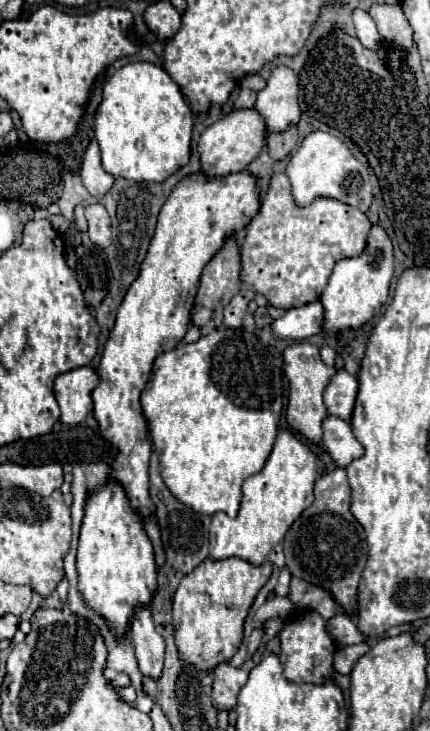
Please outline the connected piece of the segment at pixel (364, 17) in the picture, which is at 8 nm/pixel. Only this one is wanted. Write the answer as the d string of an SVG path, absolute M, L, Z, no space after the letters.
M361 8L353 10L353 24L355 32L357 32L357 38L361 40L361 44L365 48L377 50L381 46L381 36L379 36L376 24L369 13Z

